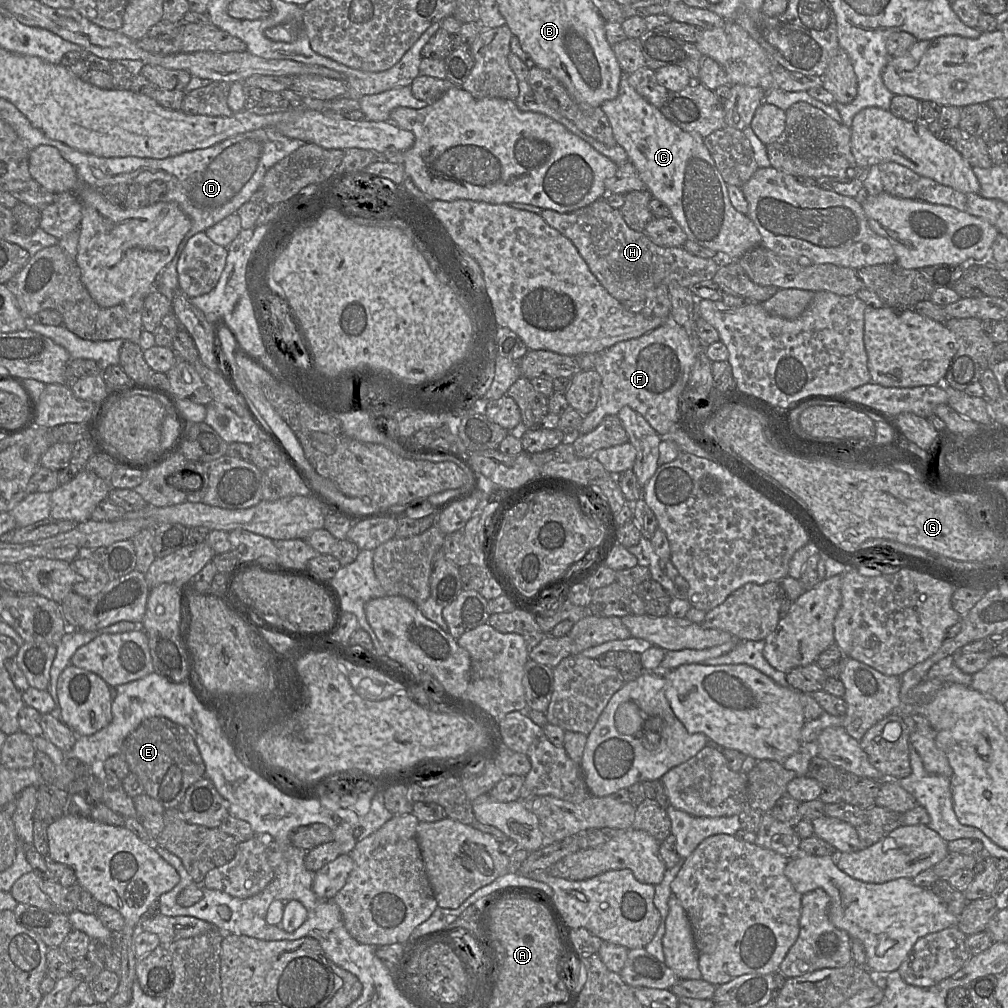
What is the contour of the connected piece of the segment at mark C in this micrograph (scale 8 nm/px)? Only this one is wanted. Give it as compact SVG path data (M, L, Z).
M622 72L622 77L619 83L619 92L616 98L607 100L600 106L610 123L617 144L626 151L629 159L628 161L630 161L636 168L641 180L645 184L645 189L651 193L653 198L658 199L668 207L668 209L670 210L670 216L680 225L690 241L693 241L702 247L713 250L716 253L723 252L730 256L732 259L738 261L739 258L742 257L745 253L762 244L762 237L757 227L747 215L738 212L732 206L728 196L727 183L723 180L720 172L718 171L713 158L711 157L708 149L704 144L704 139L697 133L690 133L682 130L676 124L668 120L661 113L659 108L650 104L636 92L636 90L628 82L628 75L629 74Z

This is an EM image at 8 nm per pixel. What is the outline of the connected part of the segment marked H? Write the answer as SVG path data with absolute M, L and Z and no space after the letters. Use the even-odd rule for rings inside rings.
M604 197L569 213L543 209L541 217L573 243L592 274L618 301L645 300L647 292L660 284L677 282L690 287L712 280L720 268L712 258L694 256L683 247L654 244L643 232L631 229L621 211L612 208Z

